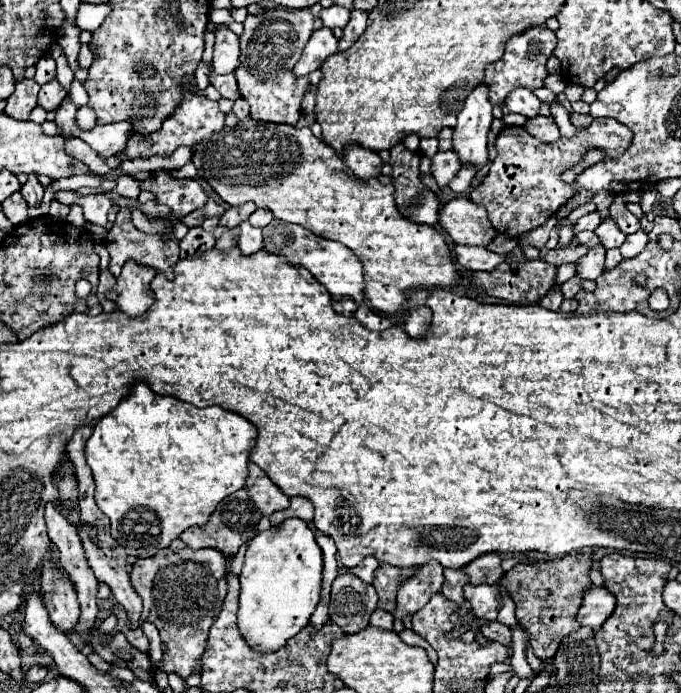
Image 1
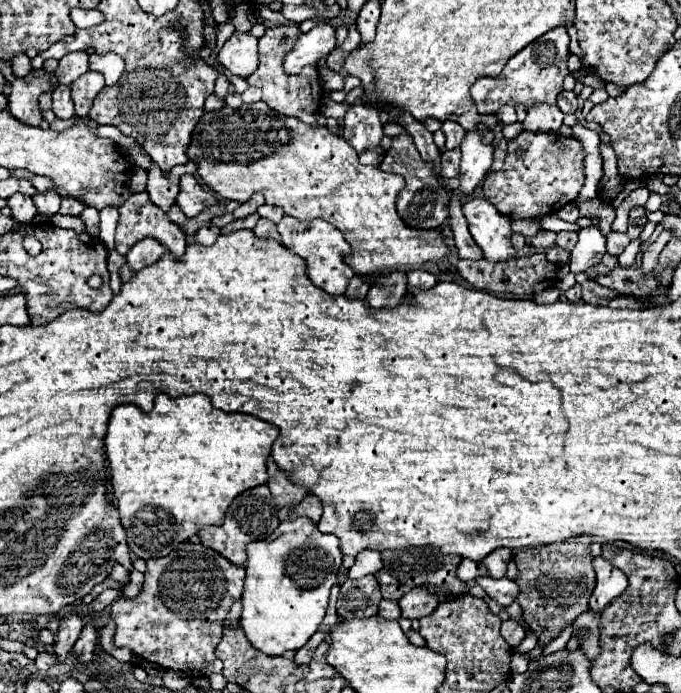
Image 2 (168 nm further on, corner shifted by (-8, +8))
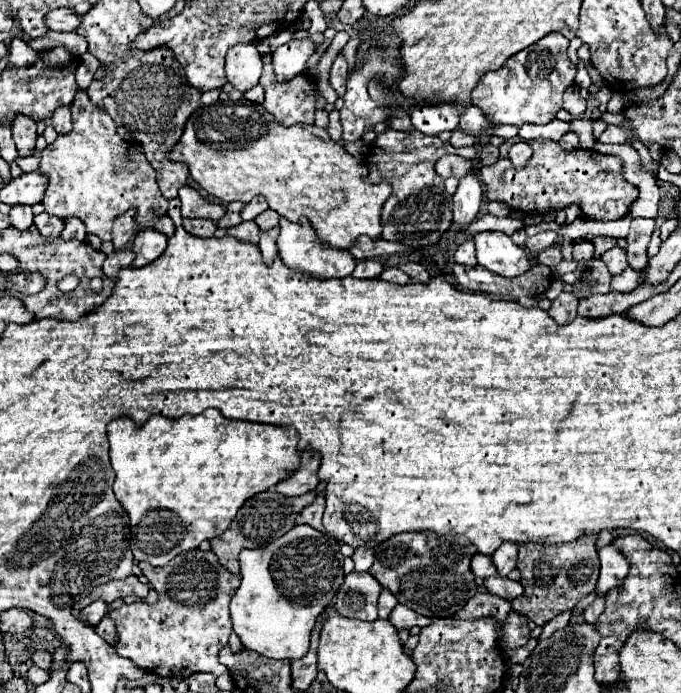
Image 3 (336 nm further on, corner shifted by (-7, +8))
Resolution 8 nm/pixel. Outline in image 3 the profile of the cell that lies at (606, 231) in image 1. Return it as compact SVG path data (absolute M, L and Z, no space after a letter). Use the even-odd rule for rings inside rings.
M614 247L614 249L610 249L608 253L604 253L604 255L602 255L602 261L608 265L610 275L620 275L620 273L628 267L628 263L626 263L626 253L624 253L620 247Z

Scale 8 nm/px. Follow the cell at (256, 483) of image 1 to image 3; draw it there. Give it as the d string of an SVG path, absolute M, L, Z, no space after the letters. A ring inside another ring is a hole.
M304 451L302 453L302 467L292 477L280 481L274 489L286 497L296 497L296 495L304 495L308 491L314 491L316 485L320 483L318 467L320 467L320 453Z

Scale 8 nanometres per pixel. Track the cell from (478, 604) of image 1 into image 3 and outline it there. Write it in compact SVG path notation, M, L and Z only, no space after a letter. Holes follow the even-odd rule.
M500 575L486 577L484 587L486 587L492 595L498 595L498 597L502 597L502 599L506 599L506 601L512 601L512 599L516 599L518 595L524 593L524 587L520 585L520 581L512 581L512 579L500 577Z

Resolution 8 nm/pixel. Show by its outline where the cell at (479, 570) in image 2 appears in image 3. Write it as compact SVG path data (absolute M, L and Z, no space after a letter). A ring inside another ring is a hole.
M476 555L472 559L472 573L476 577L490 577L490 575L498 575L496 567L492 565L492 557L486 557L486 555Z

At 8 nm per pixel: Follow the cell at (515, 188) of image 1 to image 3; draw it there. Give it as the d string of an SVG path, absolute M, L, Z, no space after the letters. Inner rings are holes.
M510 139L502 143L498 161L480 169L480 179L490 201L502 201L512 209L524 211L526 215L558 211L576 203L586 219L614 221L622 219L630 211L630 205L638 199L638 187L624 179L622 163L584 165L584 149L566 153L554 141L530 141L530 145L534 155L522 171L516 171L508 159L508 149L512 147Z

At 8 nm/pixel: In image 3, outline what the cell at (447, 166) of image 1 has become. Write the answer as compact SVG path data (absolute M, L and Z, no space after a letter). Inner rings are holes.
M444 155L436 161L436 173L442 179L448 179L448 177L460 179L464 177L464 173L468 173L468 169L472 169L472 161L460 155Z

